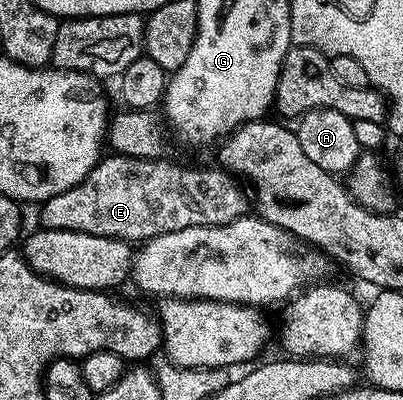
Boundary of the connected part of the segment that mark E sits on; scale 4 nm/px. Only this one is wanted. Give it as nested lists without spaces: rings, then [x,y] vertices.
[[[115,152],[109,155],[109,158],[108,155],[101,157],[96,167],[74,188],[55,194],[39,207],[39,225],[43,229],[77,230],[94,236],[117,238],[129,244],[143,244],[149,238],[157,238],[166,232],[178,232],[182,228],[230,224],[249,213],[250,198],[245,187],[231,173],[223,169],[196,171],[174,166],[170,162],[164,162],[165,160],[127,158],[124,154]]]

